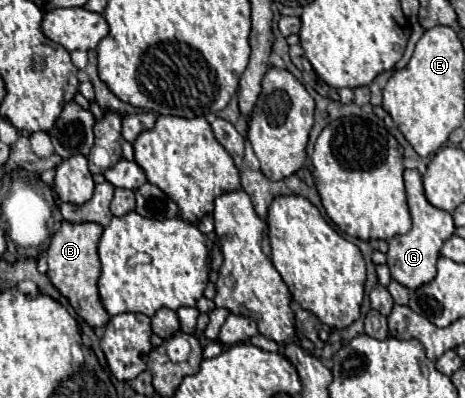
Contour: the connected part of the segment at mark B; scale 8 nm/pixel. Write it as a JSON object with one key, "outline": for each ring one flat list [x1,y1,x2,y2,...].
{"outline":[[62,222,60,230,52,236,48,248,48,276,52,284,70,300,78,316,82,316,90,326,102,328,110,316,102,306,98,294,98,278,100,278,100,260,98,260,98,242,102,236,102,226,96,222]]}

